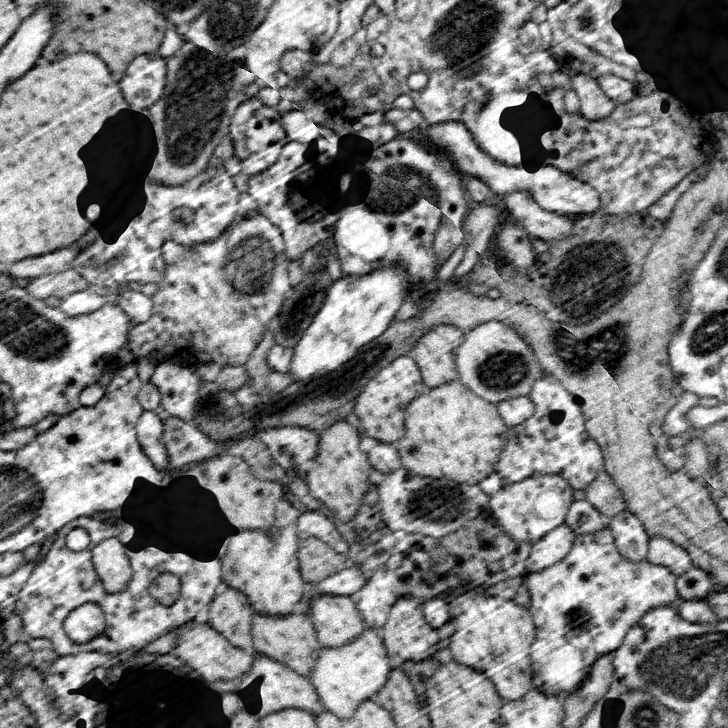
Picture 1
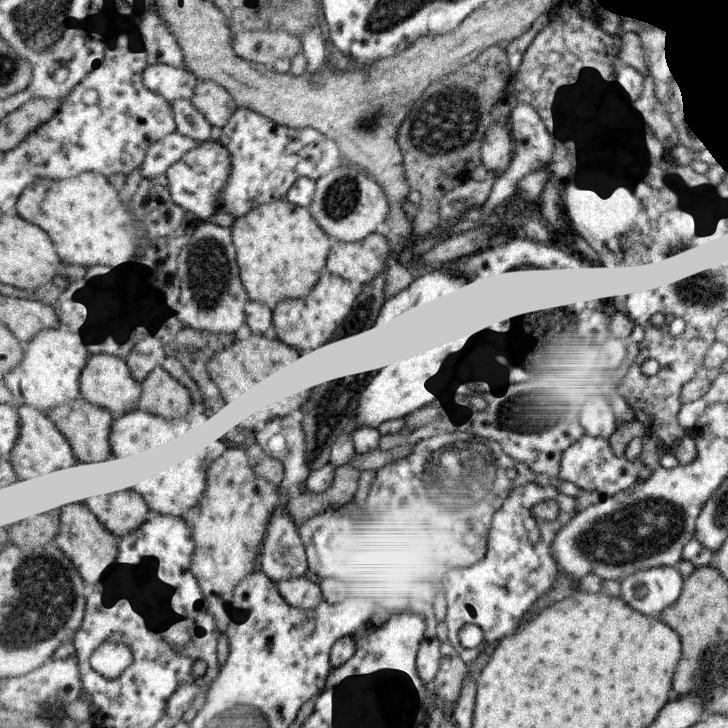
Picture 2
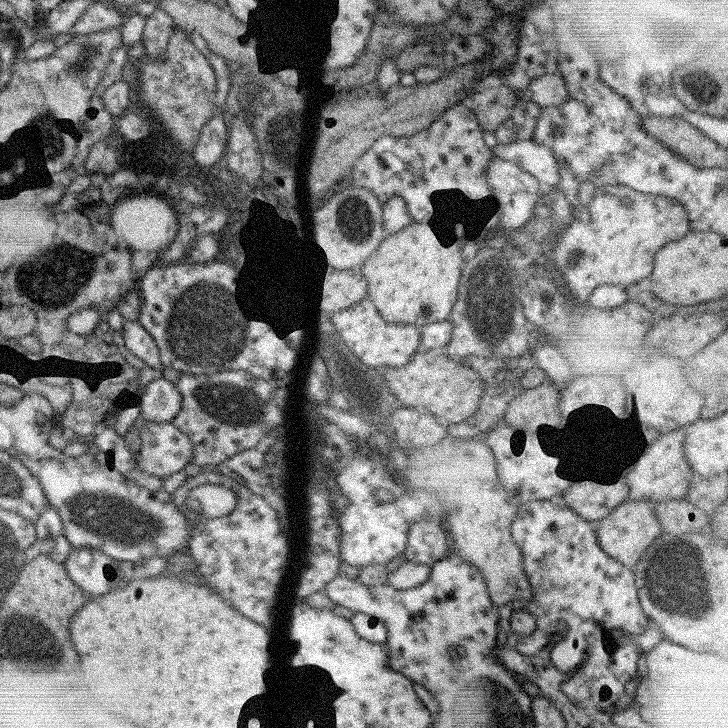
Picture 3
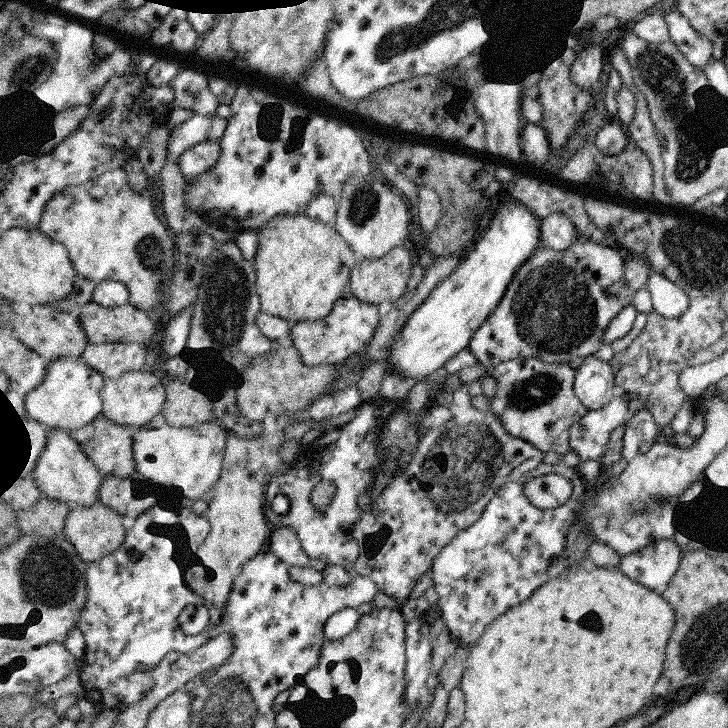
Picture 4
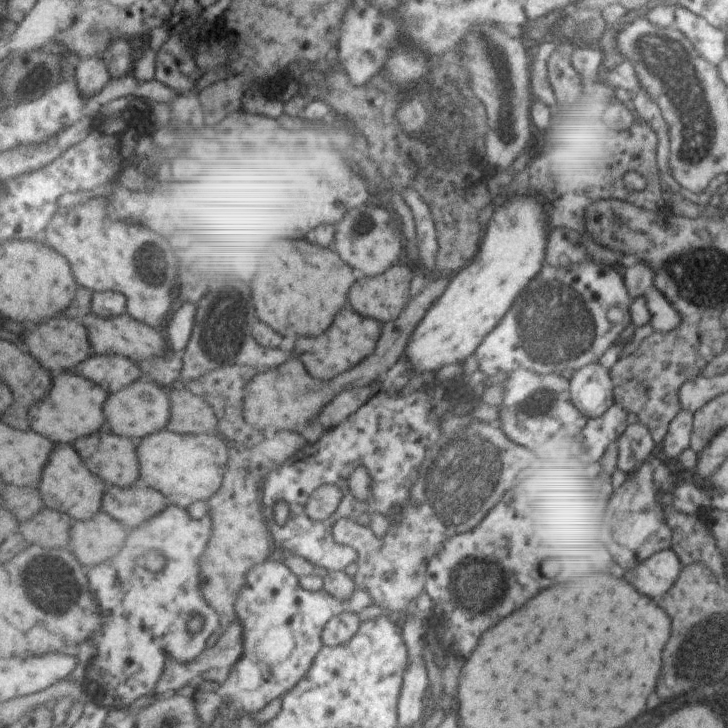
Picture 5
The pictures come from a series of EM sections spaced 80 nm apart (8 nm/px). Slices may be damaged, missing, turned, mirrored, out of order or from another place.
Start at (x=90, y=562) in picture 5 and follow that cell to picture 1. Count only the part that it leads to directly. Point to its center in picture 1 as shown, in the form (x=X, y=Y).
(x=215, y=657)

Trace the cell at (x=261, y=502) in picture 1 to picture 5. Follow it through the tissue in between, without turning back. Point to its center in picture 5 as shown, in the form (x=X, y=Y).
(x=241, y=540)

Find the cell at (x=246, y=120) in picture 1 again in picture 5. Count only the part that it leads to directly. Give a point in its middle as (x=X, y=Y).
(x=587, y=446)

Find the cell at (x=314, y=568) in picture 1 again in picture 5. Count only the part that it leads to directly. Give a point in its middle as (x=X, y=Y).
(x=190, y=414)

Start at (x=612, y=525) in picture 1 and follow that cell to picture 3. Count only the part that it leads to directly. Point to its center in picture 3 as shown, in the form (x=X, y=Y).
(x=548, y=90)

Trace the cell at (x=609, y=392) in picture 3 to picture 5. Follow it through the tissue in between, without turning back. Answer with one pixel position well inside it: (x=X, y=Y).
(x=142, y=408)

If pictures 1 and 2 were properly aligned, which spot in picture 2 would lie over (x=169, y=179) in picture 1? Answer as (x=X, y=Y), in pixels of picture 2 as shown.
(x=551, y=557)

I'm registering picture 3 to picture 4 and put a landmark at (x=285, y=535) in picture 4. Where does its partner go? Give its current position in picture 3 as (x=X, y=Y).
(x=421, y=540)

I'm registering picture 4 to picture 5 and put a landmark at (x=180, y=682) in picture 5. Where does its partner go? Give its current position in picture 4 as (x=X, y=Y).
(x=181, y=679)

